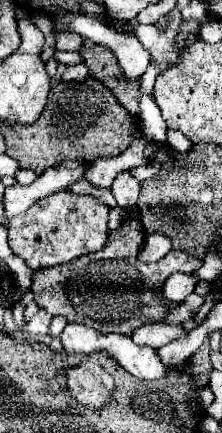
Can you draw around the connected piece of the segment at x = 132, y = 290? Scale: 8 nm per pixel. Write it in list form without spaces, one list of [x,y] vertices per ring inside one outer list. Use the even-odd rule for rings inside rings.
[[[125,217],[123,225],[117,231],[111,231],[109,243],[105,243],[105,249],[101,249],[93,255],[85,255],[81,259],[75,259],[75,261],[61,265],[61,267],[37,269],[37,273],[33,275],[33,289],[31,289],[37,305],[43,307],[51,315],[63,315],[69,323],[83,323],[87,327],[101,331],[101,333],[117,331],[117,333],[123,333],[123,335],[131,335],[133,329],[137,329],[145,323],[157,323],[167,313],[167,309],[155,297],[155,289],[159,289],[171,273],[175,273],[175,271],[195,271],[195,269],[201,267],[201,263],[195,257],[189,257],[187,253],[171,251],[171,253],[165,255],[165,275],[161,275],[157,265],[141,265],[137,261],[137,251],[143,245],[143,235],[145,233],[143,233],[141,223],[137,223],[137,219],[133,219],[133,217]]]

